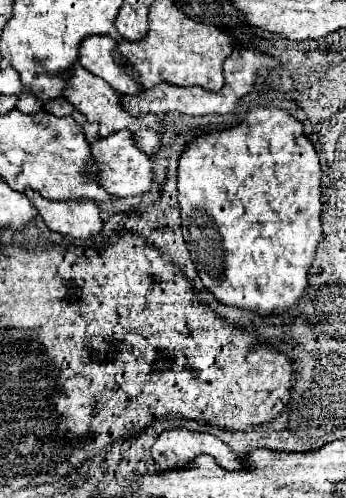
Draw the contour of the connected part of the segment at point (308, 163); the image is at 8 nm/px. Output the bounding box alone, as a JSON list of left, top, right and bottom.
[177,107,321,313]

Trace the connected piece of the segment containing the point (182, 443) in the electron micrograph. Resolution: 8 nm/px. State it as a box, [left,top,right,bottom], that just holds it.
[151,429,241,471]

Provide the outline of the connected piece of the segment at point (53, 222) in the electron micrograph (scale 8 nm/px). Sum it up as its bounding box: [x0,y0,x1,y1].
[25,189,103,239]

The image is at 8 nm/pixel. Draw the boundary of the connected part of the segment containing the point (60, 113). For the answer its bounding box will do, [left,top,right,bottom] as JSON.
[45,99,73,117]

